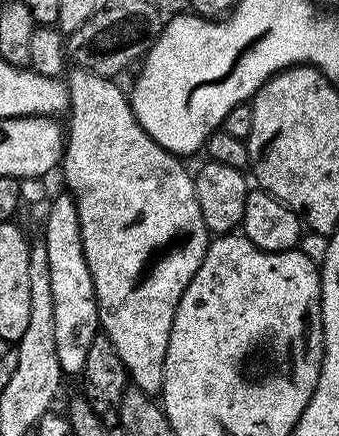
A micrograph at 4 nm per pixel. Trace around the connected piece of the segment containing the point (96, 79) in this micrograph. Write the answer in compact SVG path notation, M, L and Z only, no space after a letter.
M77 66L69 69L64 83L70 94L70 132L68 128L60 173L70 187L68 195L76 202L84 258L98 299L101 331L116 346L129 383L154 398L162 390L166 351L178 303L196 270L200 270L212 236L200 214L200 202L196 202L193 175L182 169L179 157L161 148L142 129L127 93L124 88L122 92L118 82Z

